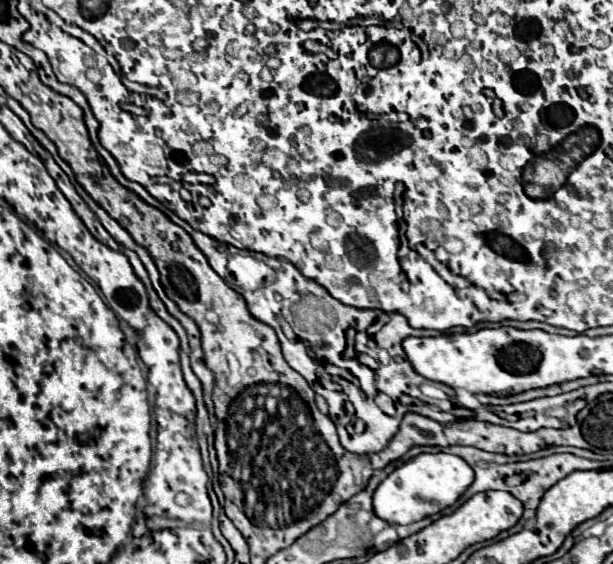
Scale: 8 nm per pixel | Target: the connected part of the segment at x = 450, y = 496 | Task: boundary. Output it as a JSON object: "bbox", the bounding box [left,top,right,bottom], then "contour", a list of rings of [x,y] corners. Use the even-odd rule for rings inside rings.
{"bbox":[372,453,474,525],"contour":[[[420,453],[394,469],[376,487],[372,497],[374,513],[392,525],[408,525],[450,507],[472,481],[474,471],[464,459],[448,453]]]}

